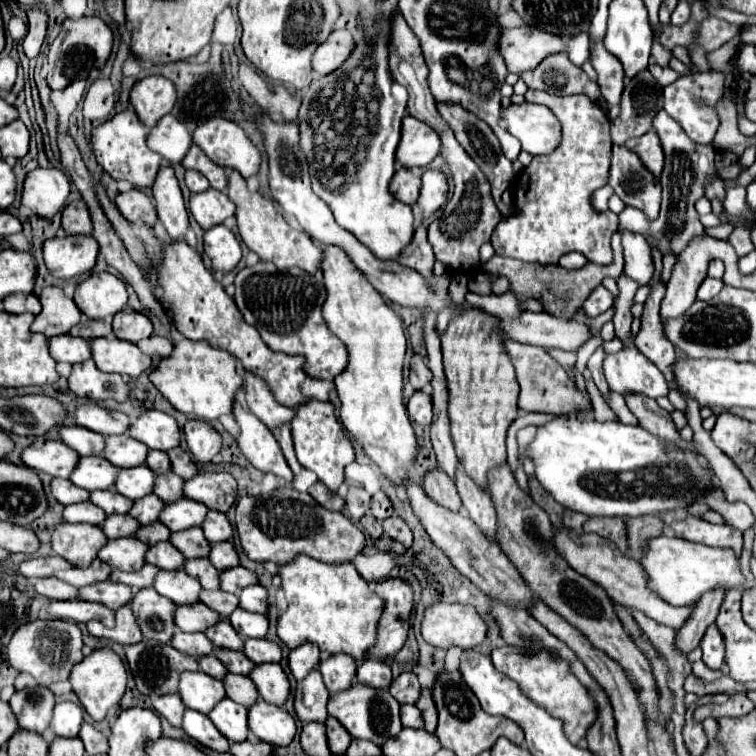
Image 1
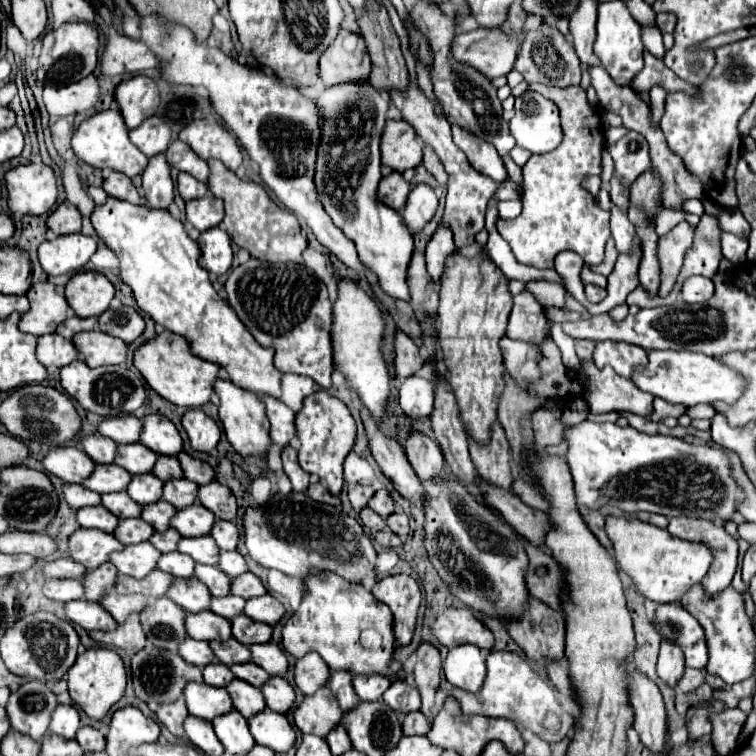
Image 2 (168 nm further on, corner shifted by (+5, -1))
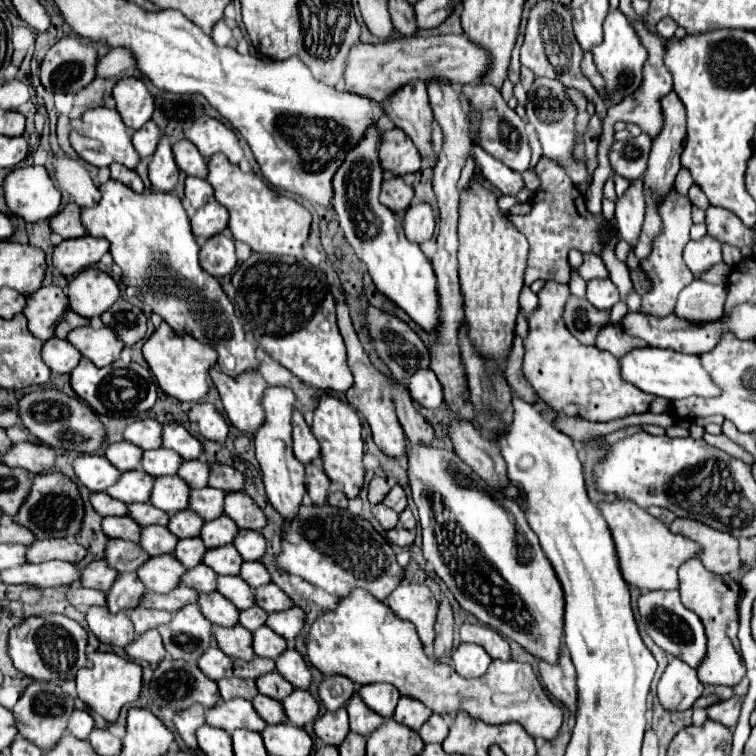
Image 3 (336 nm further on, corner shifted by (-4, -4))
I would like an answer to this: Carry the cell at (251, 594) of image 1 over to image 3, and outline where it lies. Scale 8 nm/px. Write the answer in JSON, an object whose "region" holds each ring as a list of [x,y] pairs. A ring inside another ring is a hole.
{"region":[[[299,607],[281,613],[271,613],[267,619],[267,627],[283,635],[285,639],[295,639],[303,631],[303,625],[305,625],[305,613]]]}

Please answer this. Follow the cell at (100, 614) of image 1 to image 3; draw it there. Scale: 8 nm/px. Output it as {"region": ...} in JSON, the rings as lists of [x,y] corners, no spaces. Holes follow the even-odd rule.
{"region":[[[91,607],[87,611],[87,623],[101,643],[127,647],[135,639],[133,623],[125,611],[113,615],[107,607]]]}

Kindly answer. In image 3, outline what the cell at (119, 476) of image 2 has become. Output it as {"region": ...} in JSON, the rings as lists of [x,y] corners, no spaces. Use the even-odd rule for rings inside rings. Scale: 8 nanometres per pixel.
{"region":[[[143,469],[139,471],[125,471],[121,479],[107,489],[113,499],[123,503],[145,503],[149,501],[149,493],[153,489],[153,477],[149,477]]]}

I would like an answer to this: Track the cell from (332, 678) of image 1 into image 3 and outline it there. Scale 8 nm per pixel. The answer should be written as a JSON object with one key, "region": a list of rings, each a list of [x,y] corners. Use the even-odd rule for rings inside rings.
{"region":[[[355,693],[351,697],[351,701],[347,703],[347,713],[349,713],[349,721],[351,721],[351,731],[361,733],[361,735],[369,735],[373,733],[373,729],[377,729],[377,725],[381,725],[381,721],[385,721],[381,715],[373,713],[359,697],[359,693]]]}

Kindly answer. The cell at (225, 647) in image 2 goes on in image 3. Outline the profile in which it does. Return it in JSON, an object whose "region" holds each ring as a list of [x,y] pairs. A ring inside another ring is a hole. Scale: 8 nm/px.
{"region":[[[255,657],[253,661],[235,659],[233,665],[235,665],[235,677],[241,677],[241,679],[257,679],[257,677],[261,677],[265,673],[277,671],[275,661],[265,659],[265,657]]]}

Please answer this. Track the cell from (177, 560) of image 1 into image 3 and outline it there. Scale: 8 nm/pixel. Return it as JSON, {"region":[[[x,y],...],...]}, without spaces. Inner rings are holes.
{"region":[[[201,563],[183,575],[183,583],[199,593],[213,593],[217,591],[217,573]]]}

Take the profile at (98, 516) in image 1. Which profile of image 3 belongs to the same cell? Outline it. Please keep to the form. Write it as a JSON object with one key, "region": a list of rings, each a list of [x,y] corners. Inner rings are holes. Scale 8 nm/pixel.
{"region":[[[105,517],[103,519],[103,531],[111,539],[125,539],[137,543],[141,539],[141,527],[129,517]]]}

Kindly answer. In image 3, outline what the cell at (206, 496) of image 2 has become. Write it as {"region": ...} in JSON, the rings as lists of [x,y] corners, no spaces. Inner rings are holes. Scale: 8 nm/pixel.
{"region":[[[227,493],[225,515],[231,517],[239,529],[261,531],[267,525],[267,517],[261,507],[245,493]]]}

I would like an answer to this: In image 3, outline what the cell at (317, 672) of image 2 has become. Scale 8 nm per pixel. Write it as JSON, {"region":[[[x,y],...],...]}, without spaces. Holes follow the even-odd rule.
{"region":[[[325,677],[325,681],[319,685],[319,695],[321,701],[329,711],[337,711],[345,707],[345,701],[355,693],[355,683],[347,677]]]}

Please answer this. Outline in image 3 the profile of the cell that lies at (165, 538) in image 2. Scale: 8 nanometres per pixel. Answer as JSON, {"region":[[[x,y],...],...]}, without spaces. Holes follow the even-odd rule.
{"region":[[[199,537],[195,539],[181,539],[177,543],[177,549],[175,549],[175,557],[187,567],[191,569],[193,565],[199,565],[201,563],[201,557],[205,555],[205,545]]]}

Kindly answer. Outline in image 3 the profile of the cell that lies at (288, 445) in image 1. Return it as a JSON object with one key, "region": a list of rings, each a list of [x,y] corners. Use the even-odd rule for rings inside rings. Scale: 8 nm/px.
{"region":[[[313,463],[305,465],[307,471],[307,493],[313,499],[315,505],[323,505],[327,501],[327,489],[329,489],[329,477]]]}

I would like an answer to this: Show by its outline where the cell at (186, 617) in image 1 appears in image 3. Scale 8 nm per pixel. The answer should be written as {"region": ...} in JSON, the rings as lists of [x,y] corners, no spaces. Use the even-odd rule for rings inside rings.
{"region":[[[237,625],[237,627],[213,627],[213,637],[215,643],[219,645],[219,649],[223,649],[229,657],[235,659],[243,659],[243,661],[251,661],[255,657],[253,653],[253,635]]]}

